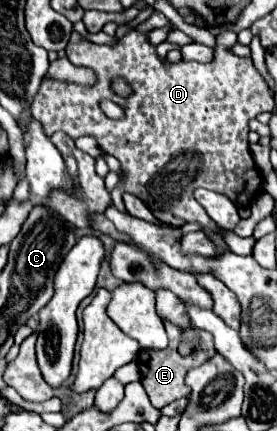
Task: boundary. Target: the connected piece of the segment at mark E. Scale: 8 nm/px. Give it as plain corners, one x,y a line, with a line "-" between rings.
165,322
165,328
167,328
167,334
169,334
169,346
165,350
141,350
139,358
137,358
137,364
139,364
139,370
141,370
141,384
147,390
147,396
149,396
149,400
151,400
151,404
155,408
163,408
163,406
171,404
173,400
189,396
191,390
185,386
187,370
195,368
195,366
201,366
203,362
207,362
209,356
213,356
217,352
211,334
207,334
203,330
201,332
201,346
195,352
191,352
189,356
181,356
177,352
177,346
179,346
179,328
171,326
169,322

